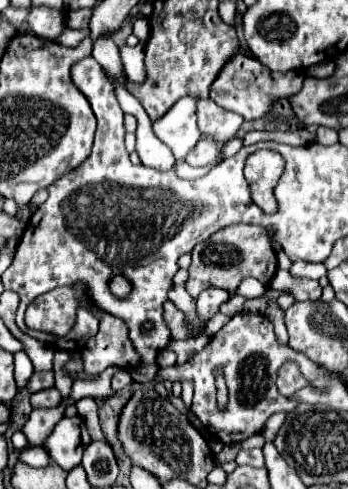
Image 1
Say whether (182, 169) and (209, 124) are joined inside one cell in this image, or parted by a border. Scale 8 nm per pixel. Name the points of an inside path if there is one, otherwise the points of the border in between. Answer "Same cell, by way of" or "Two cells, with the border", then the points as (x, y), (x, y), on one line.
Two cells, with the border (185, 160), (189, 165), (192, 165), (193, 167), (202, 167), (205, 165), (215, 164)

